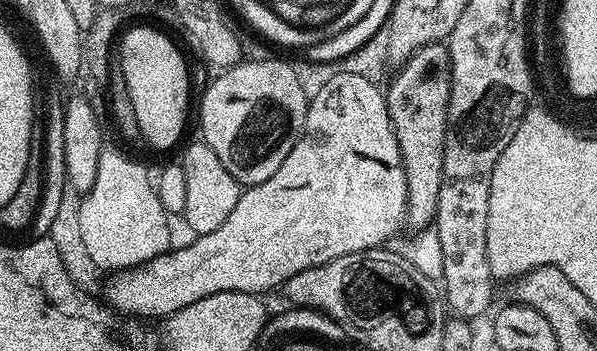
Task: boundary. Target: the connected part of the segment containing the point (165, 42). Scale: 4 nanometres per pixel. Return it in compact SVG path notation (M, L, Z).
M146 24L129 28L121 33L120 43L116 48L116 63L123 68L125 85L128 86L141 139L147 140L154 148L174 148L186 128L186 111L190 108L190 68L186 65L187 53L182 53L174 45L173 38L158 28L149 28Z

